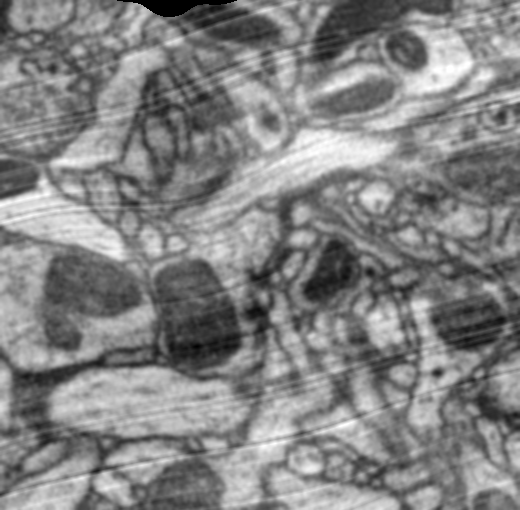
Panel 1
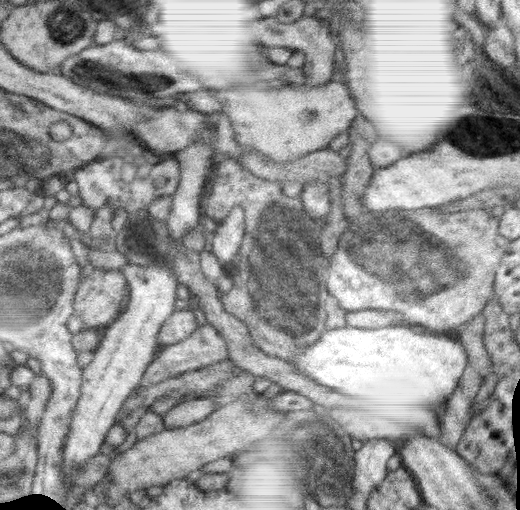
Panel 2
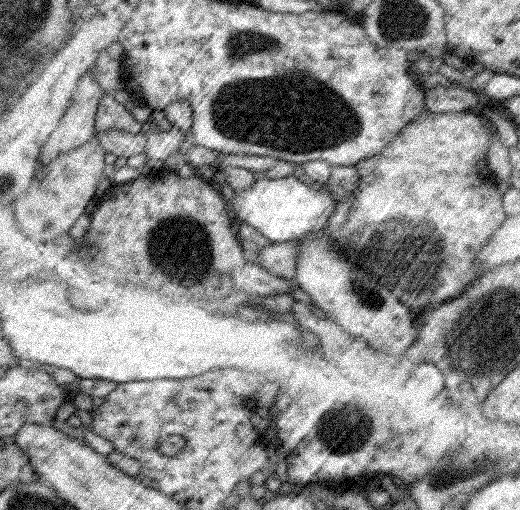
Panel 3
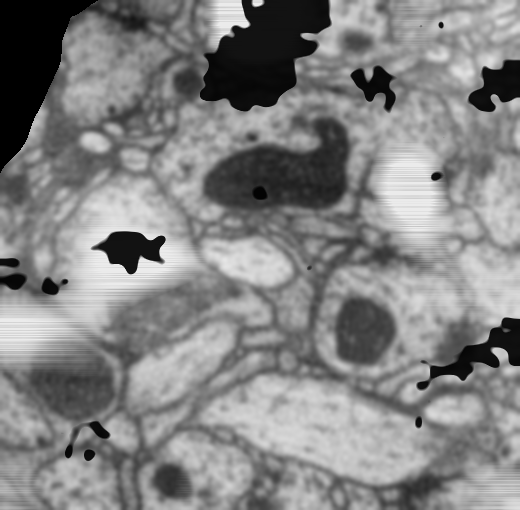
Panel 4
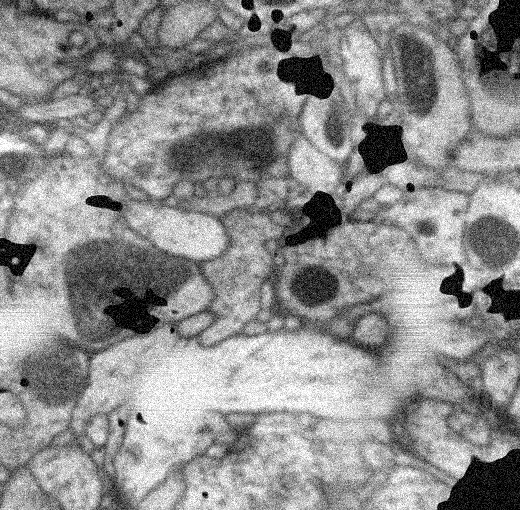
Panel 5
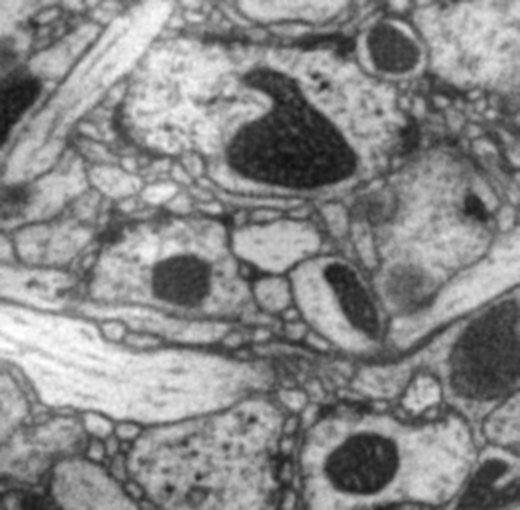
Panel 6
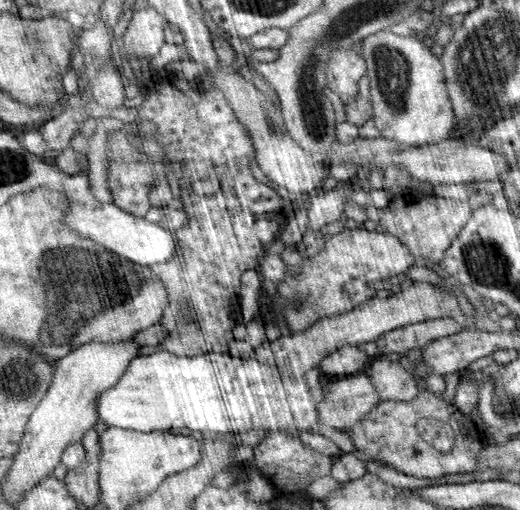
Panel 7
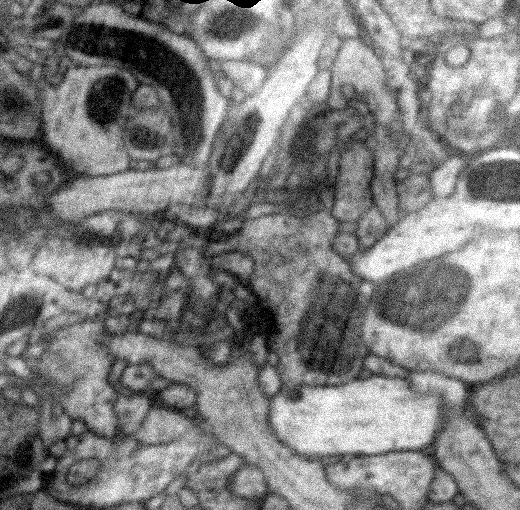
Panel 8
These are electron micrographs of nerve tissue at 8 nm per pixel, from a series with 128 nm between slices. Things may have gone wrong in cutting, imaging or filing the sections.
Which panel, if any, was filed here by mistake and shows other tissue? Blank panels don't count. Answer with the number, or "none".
none

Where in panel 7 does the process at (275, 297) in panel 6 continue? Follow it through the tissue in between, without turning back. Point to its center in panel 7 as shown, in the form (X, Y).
(45, 286)

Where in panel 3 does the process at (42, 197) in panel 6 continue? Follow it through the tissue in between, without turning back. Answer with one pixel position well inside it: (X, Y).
(78, 125)

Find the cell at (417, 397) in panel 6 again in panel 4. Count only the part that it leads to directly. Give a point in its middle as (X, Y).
(124, 432)

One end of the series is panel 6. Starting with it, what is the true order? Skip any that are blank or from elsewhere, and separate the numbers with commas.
6, 3, 4, 5, 7, 8, 1, 2

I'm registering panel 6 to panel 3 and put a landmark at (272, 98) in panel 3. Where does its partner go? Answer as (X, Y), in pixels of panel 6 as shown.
(281, 135)

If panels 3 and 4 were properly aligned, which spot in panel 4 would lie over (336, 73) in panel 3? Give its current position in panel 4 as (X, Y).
(239, 136)

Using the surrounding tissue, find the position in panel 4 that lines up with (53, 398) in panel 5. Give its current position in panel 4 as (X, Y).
(73, 409)

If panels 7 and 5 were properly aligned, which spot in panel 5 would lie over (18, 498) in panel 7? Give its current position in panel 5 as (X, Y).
(57, 487)

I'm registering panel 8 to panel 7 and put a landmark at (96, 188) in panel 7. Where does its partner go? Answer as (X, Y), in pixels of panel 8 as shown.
(407, 209)

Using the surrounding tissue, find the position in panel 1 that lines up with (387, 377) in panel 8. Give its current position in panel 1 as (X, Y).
(148, 365)

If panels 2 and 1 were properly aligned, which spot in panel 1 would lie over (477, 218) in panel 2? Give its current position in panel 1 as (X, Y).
(0, 257)

